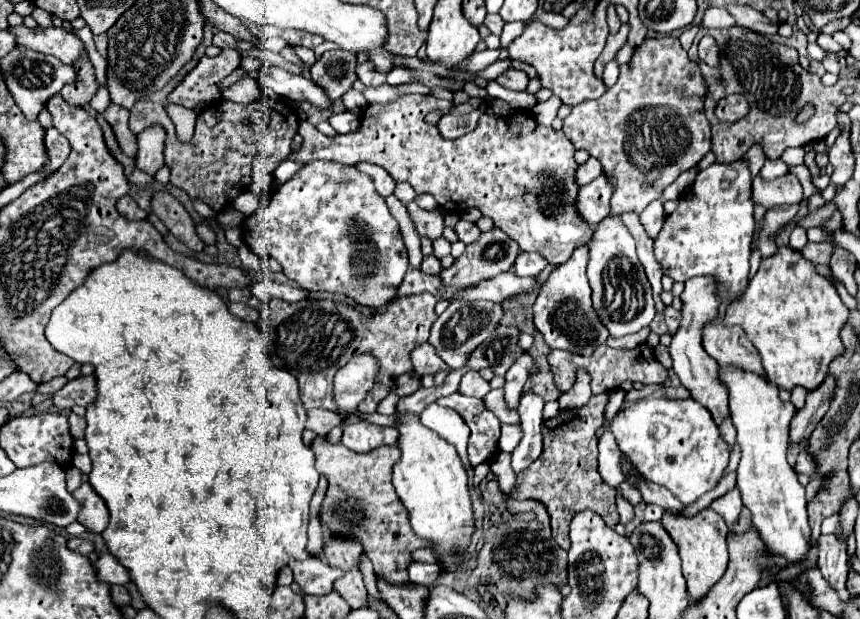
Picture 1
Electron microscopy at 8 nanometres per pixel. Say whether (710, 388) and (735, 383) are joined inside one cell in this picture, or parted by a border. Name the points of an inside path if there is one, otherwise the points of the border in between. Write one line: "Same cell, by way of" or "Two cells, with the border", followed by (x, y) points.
Two cells, with the border (719, 365), (718, 378), (727, 390), (728, 406), (737, 432), (737, 443)

